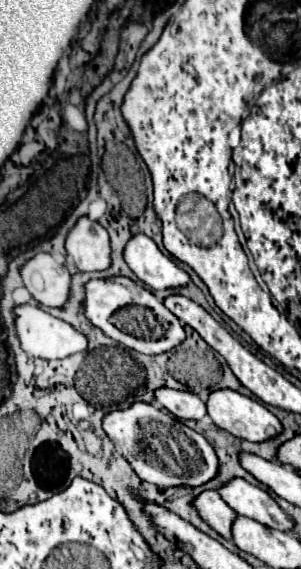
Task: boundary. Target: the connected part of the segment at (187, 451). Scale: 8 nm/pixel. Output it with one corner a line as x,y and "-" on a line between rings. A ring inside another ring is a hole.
138,401
124,411
114,411
104,417
102,425
108,437
114,441
114,445
120,449
120,453
128,459
136,475
142,481
158,485
160,489
178,485
200,487
218,475
220,461
210,441
204,435
180,423
178,419
170,417
168,413
162,413
152,403

